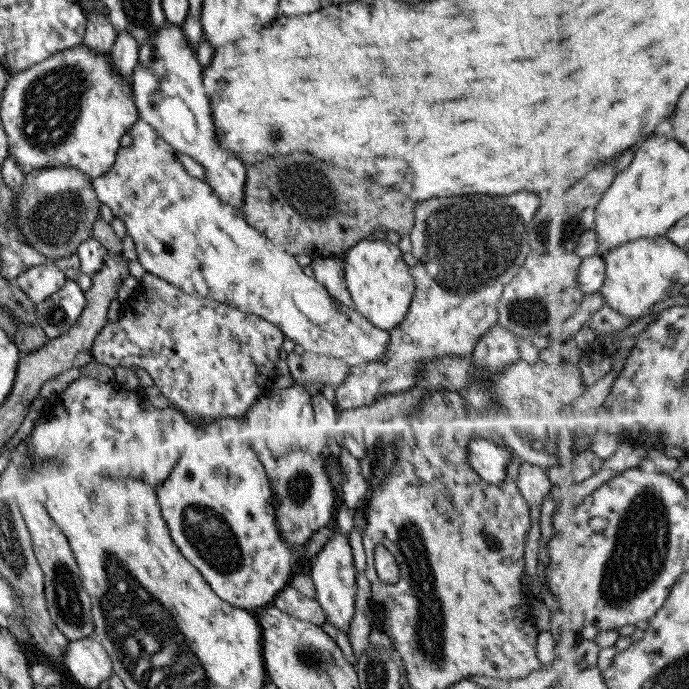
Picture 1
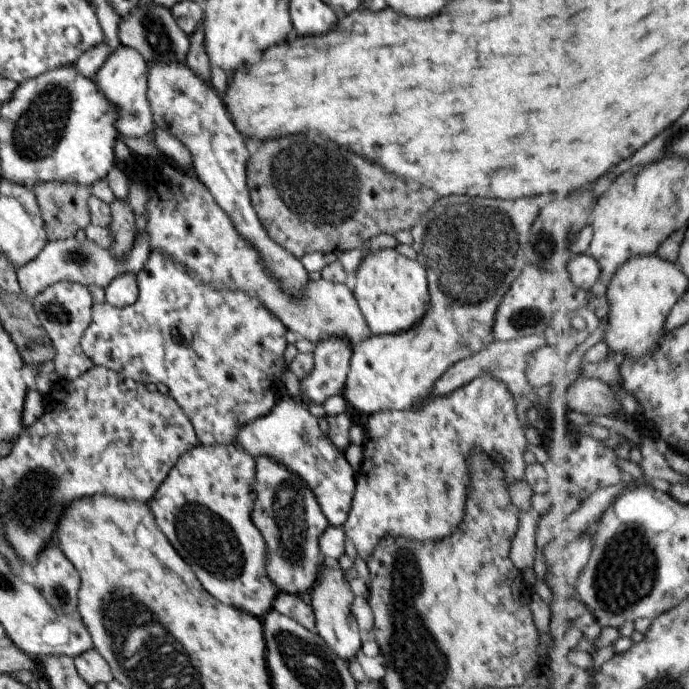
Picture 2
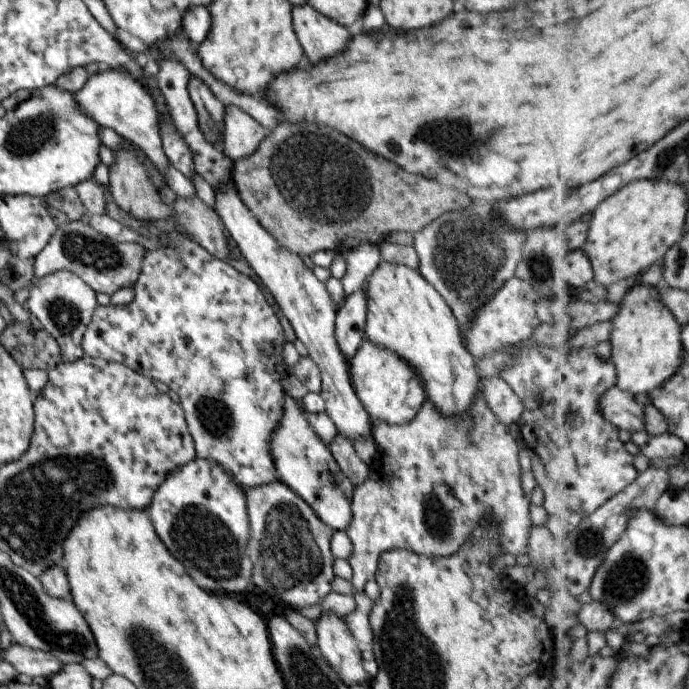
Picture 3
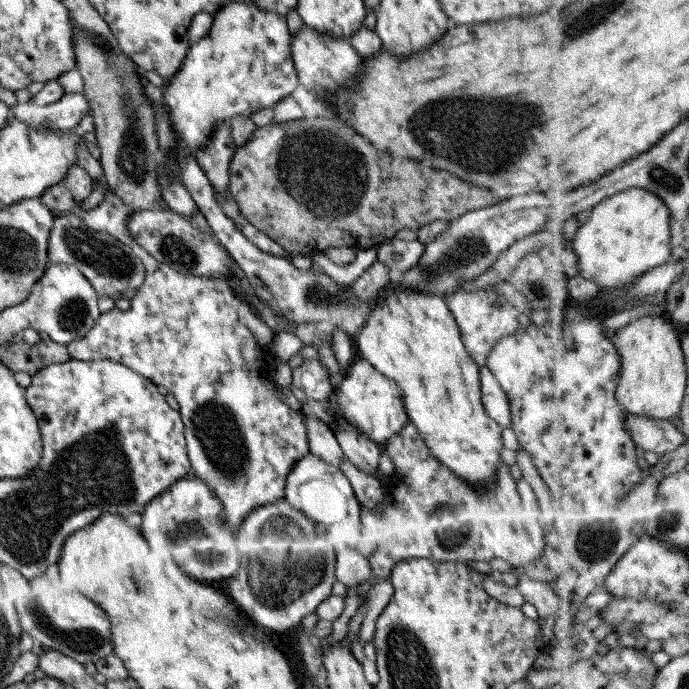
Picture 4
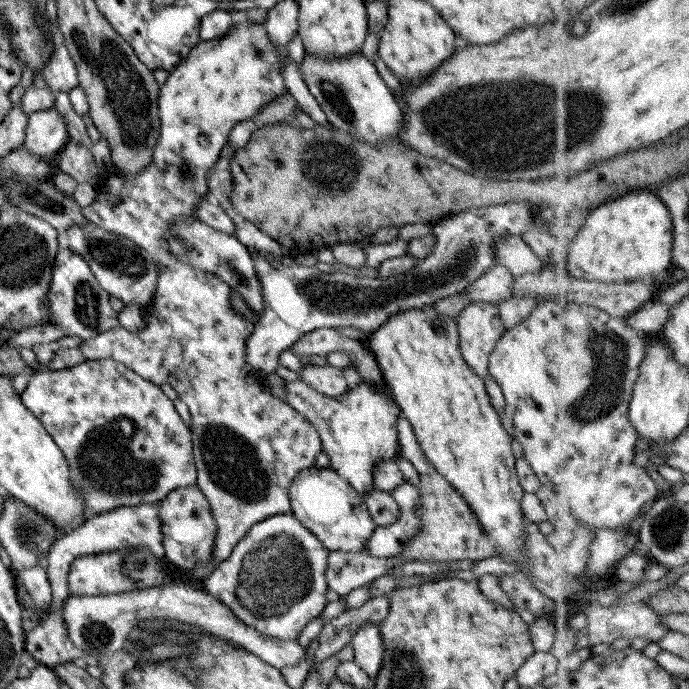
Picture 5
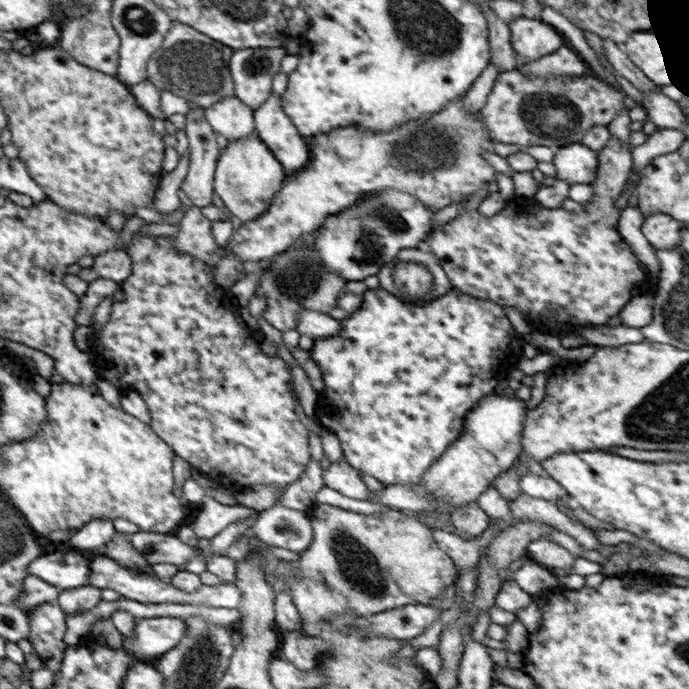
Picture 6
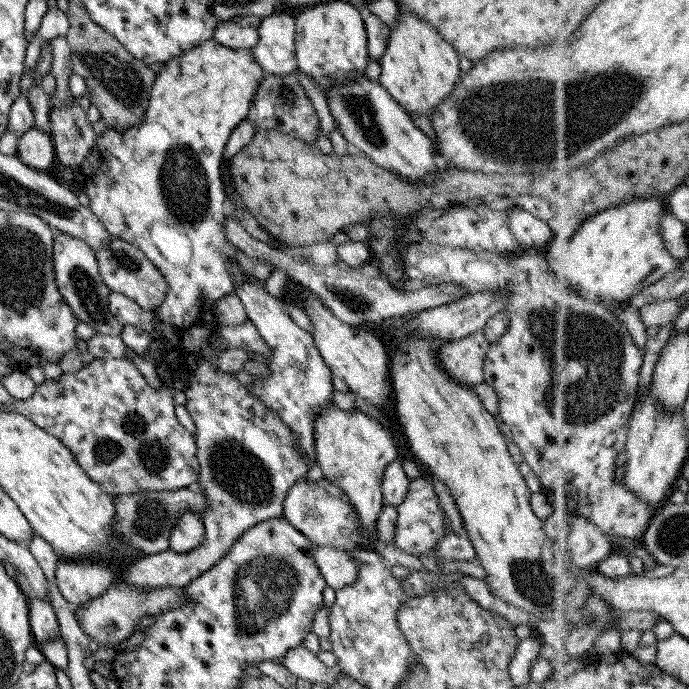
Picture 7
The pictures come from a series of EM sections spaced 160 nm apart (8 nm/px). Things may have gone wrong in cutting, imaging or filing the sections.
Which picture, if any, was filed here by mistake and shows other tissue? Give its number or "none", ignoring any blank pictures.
6

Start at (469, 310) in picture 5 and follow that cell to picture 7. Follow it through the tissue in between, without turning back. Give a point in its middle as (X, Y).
(463, 358)

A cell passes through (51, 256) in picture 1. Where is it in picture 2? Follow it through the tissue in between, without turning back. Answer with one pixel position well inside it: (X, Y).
(63, 207)

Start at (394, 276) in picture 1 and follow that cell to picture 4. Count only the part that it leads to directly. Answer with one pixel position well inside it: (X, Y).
(410, 337)

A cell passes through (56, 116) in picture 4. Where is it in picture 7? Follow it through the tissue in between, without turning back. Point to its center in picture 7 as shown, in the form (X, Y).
(35, 149)

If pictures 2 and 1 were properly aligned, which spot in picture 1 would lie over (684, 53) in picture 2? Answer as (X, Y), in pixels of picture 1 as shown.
(678, 54)

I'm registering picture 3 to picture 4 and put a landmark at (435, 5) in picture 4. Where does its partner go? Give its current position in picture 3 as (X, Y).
(439, 4)

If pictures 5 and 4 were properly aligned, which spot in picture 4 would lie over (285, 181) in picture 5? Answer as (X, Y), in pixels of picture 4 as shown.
(281, 182)

